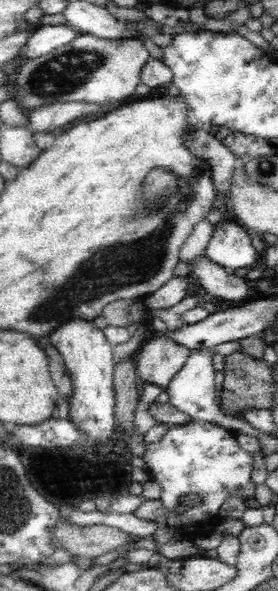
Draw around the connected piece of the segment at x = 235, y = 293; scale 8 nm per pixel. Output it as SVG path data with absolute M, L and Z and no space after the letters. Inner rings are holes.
M199 255L190 261L190 276L199 280L206 292L222 301L247 304L247 279L239 277L218 263L211 262L206 255Z

